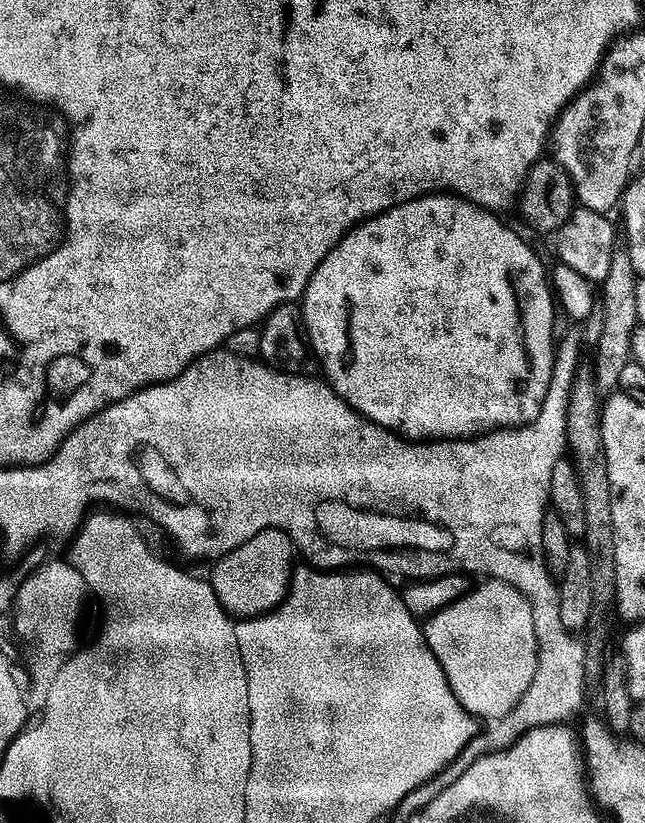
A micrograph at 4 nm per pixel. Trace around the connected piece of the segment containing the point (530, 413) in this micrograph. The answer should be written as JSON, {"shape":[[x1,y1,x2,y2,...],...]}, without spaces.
{"shape":[[451,194,419,196,413,200,408,200,404,204,395,204,390,210,379,212,377,216,371,216,368,220,357,224,355,228,348,231,347,234,328,251,326,258,322,258,322,262,318,262,314,274,310,274,310,282,306,286,302,297,304,325,308,331,308,340,312,343,312,351,318,361,319,367,321,369,324,367,324,373,322,373,323,379,359,416,365,416,368,420,373,420,378,426,382,426,388,429,388,431,396,433,397,436,405,437,413,442,420,442,425,438,429,441,471,440,475,437,483,436,485,432,494,432,502,428,521,428,522,425,528,424,534,418,538,418,538,414,542,410,542,402,548,393,550,378,552,377,552,361,554,359,552,308,554,312,554,292,550,287,549,273,546,271,546,268,544,272,544,264,536,257,535,250,532,249,514,229,507,228,500,219,501,217,497,215,497,213,489,212,486,208,480,208,478,205,472,204,469,200,462,200,460,197]]}

